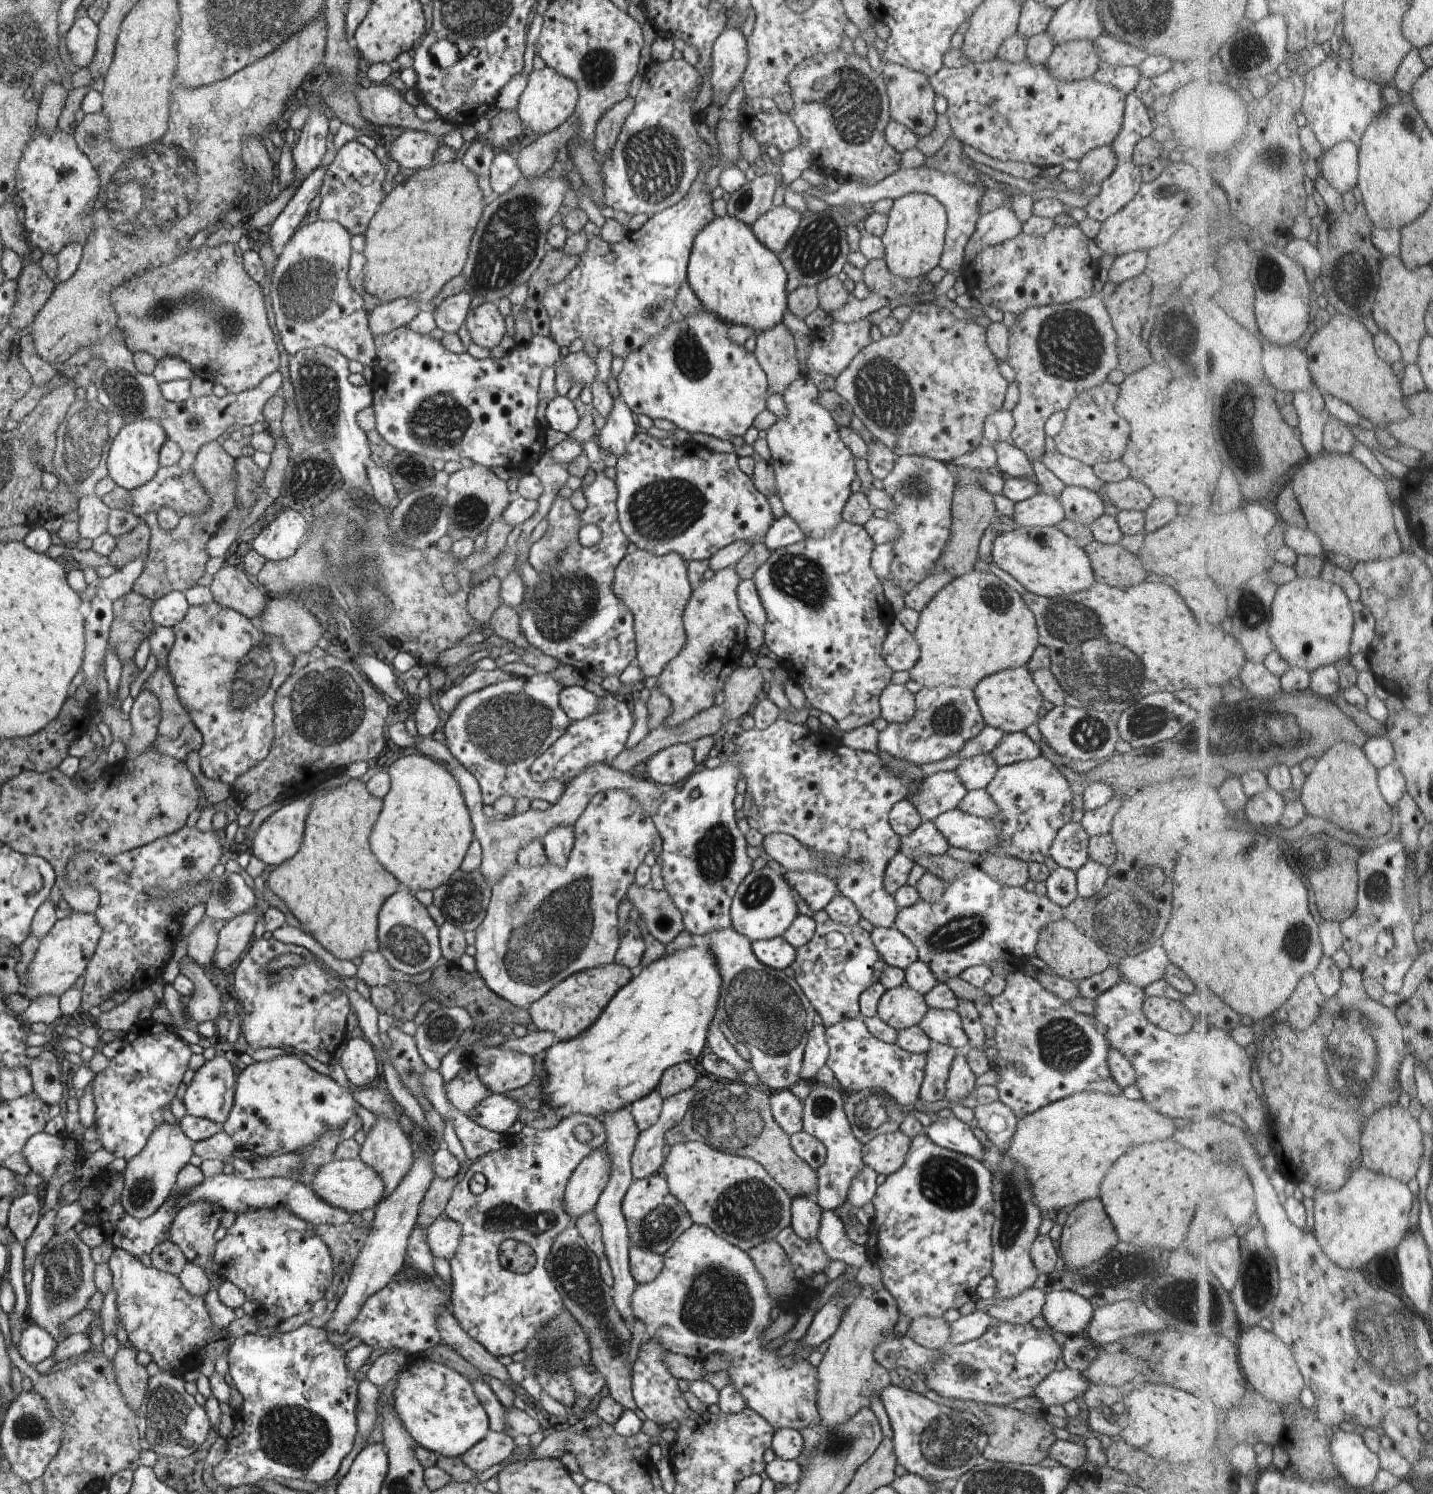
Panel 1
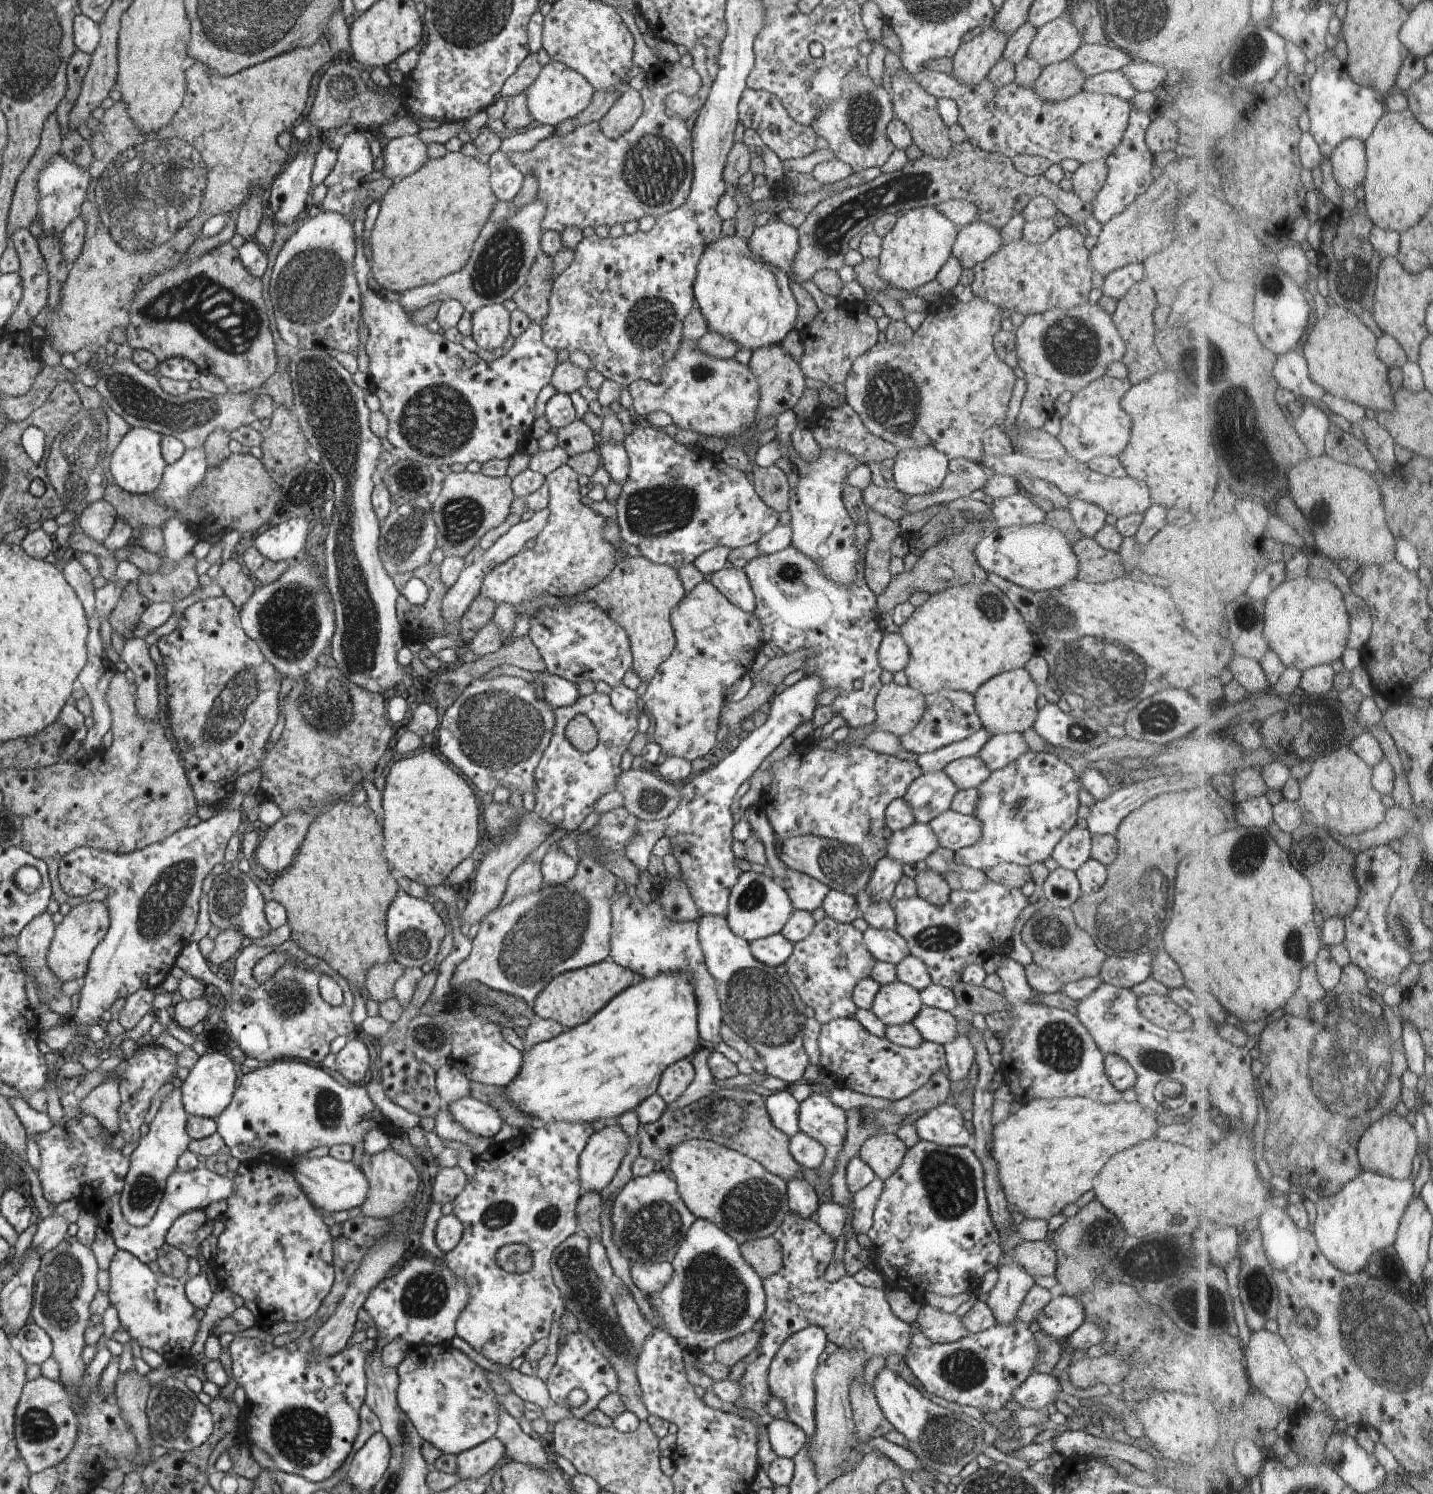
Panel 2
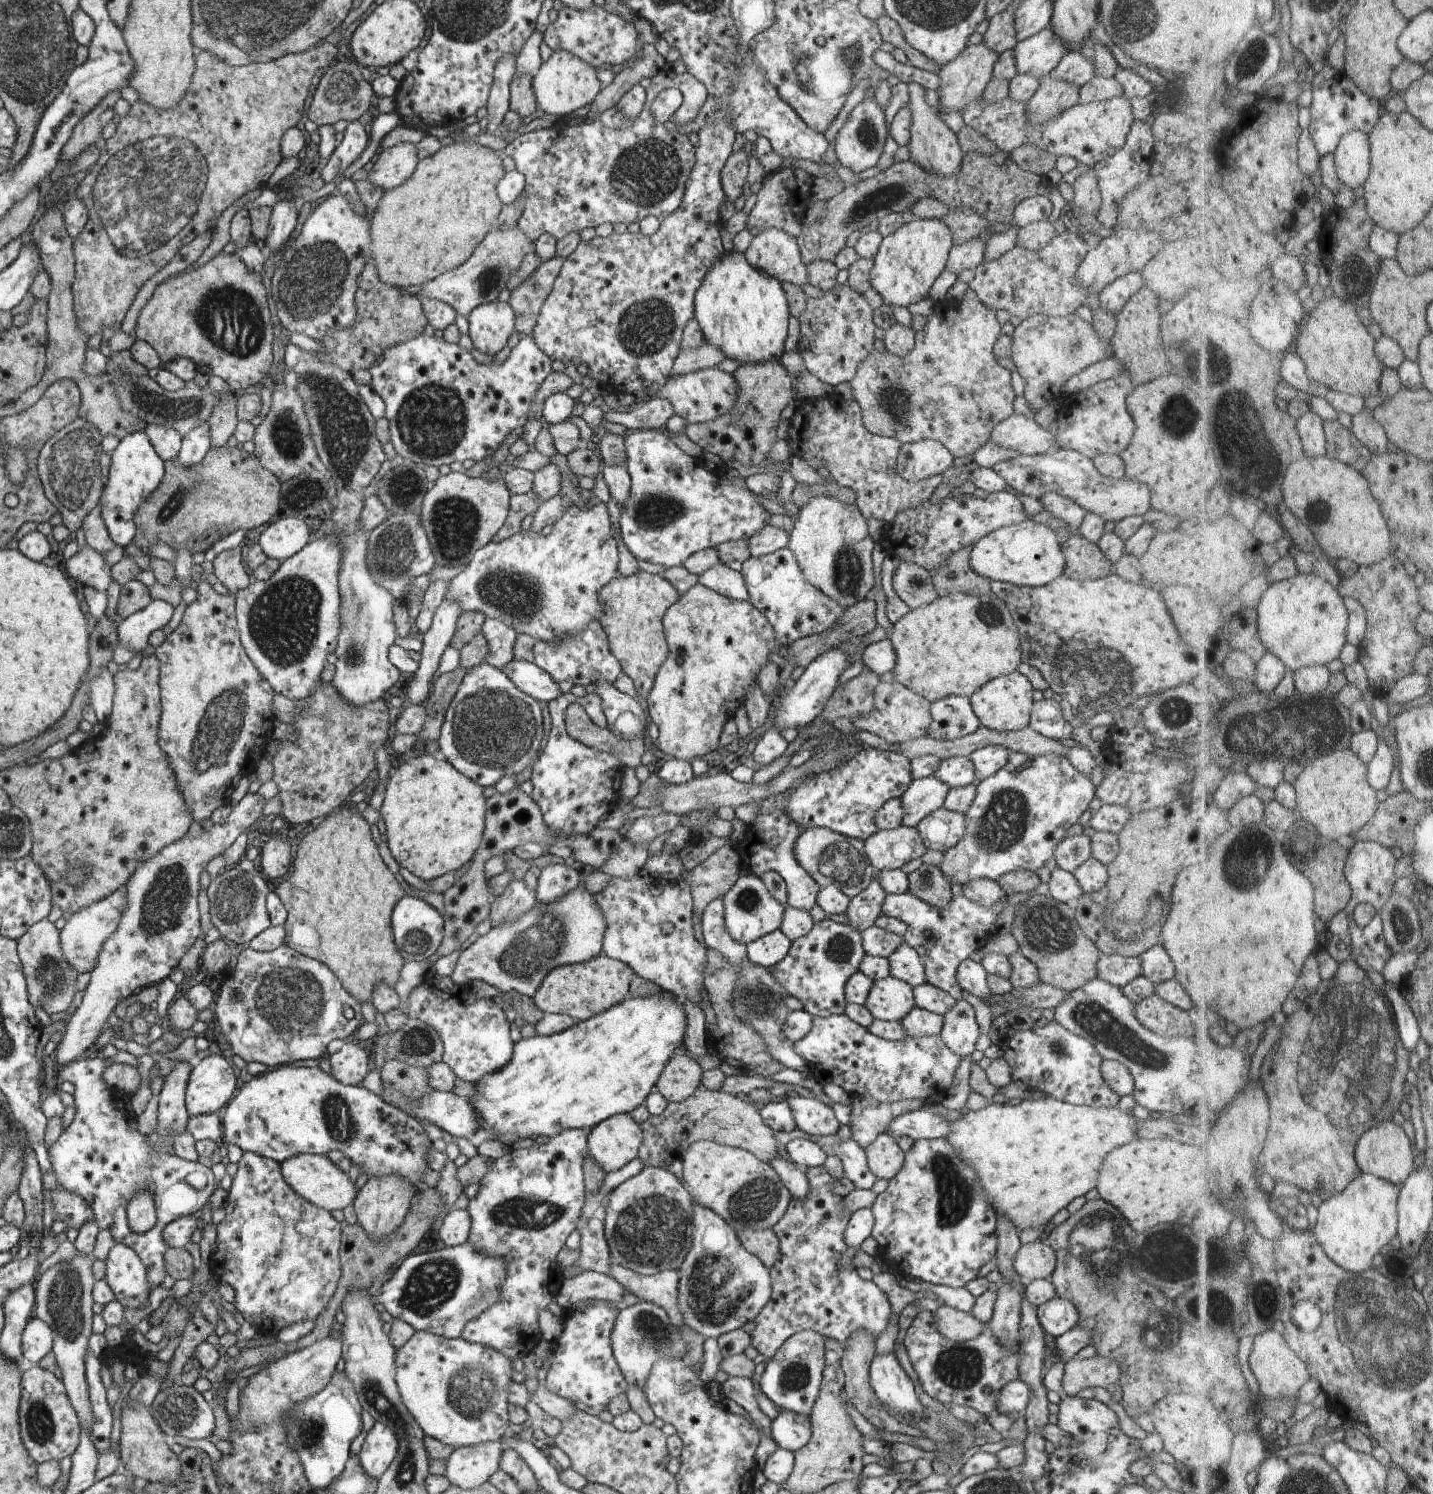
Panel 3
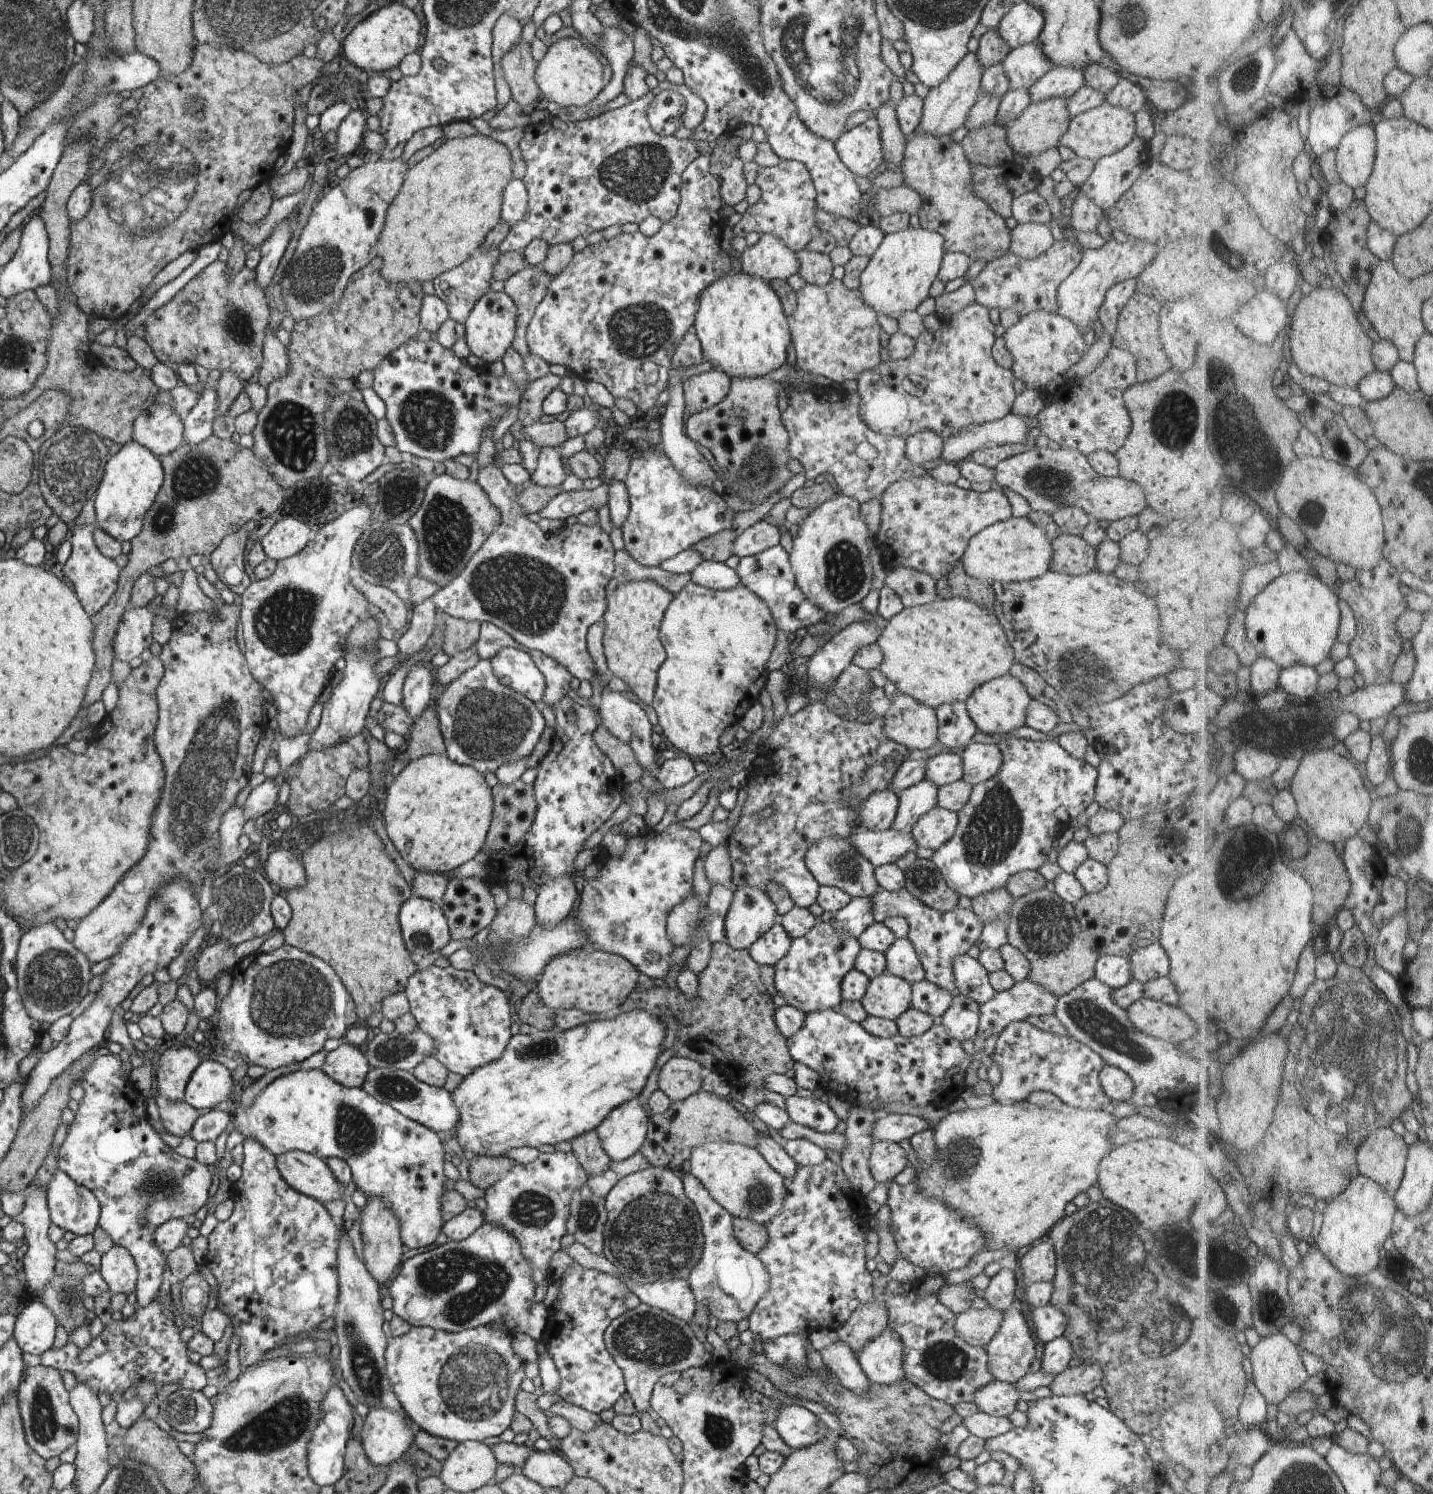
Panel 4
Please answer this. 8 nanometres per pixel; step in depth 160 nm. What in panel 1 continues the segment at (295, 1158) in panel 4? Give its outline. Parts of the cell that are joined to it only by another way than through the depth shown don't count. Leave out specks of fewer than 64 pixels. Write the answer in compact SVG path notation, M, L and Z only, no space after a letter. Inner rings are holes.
M334 1159L326 1167L323 1167L319 1174L316 1175L315 1182L310 1187L311 1190L322 1200L328 1202L330 1206L344 1210L347 1215L353 1213L361 1213L363 1210L377 1207L380 1202L383 1202L384 1180L382 1176L358 1159L337 1160Z

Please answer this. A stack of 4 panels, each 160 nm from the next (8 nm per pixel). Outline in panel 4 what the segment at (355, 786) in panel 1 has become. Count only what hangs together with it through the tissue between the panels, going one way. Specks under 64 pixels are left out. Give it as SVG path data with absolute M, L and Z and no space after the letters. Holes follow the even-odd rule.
M369 821L334 837L324 834L318 840L305 840L299 856L307 871L307 883L284 893L292 909L289 925L282 932L285 944L303 949L332 965L356 1001L357 1012L364 1024L372 1014L381 1011L384 998L402 993L408 977L417 971L417 960L406 948L399 923L401 906L414 894L412 886L406 883Z

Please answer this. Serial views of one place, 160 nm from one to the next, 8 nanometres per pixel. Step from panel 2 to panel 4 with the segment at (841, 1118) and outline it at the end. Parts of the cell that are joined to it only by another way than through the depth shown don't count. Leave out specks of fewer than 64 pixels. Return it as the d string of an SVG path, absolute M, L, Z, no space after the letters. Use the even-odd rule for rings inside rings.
M789 1096L786 1099L786 1110L794 1122L821 1133L833 1132L839 1121L827 1101L822 1102L819 1098Z

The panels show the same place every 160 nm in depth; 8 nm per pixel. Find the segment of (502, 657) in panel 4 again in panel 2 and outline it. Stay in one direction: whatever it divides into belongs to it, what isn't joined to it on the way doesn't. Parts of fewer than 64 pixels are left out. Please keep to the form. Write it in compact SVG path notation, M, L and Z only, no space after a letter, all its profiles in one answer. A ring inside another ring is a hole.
M547 670L541 673L534 673L535 685L536 679L544 684L545 700L555 707L567 707L576 704L581 697L576 683L570 682L558 675L553 675Z

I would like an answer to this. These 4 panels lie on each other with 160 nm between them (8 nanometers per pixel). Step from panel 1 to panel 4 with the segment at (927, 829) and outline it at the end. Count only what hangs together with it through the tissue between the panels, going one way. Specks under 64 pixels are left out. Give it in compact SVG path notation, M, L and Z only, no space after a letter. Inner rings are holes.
M856 827L848 838L850 844L875 867L895 863L908 851L916 851L917 844L911 833L890 828L883 831Z

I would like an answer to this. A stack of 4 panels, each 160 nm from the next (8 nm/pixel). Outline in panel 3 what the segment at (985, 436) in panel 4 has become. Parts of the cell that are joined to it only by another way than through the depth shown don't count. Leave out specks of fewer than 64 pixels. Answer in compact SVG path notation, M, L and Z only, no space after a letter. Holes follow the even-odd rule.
M1015 413L994 428L990 440L1022 455L1034 456L1059 449L1049 430L1038 426L1033 418Z

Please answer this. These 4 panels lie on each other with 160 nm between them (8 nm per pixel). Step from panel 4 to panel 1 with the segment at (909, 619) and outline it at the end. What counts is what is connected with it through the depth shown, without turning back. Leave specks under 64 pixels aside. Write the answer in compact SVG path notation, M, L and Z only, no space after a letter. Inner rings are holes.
M991 571L971 572L956 577L944 586L919 613L913 638L919 647L919 658L909 671L911 680L926 689L939 686L974 689L980 680L1005 669L1027 667L1032 654L1040 645L1035 615L1022 596Z

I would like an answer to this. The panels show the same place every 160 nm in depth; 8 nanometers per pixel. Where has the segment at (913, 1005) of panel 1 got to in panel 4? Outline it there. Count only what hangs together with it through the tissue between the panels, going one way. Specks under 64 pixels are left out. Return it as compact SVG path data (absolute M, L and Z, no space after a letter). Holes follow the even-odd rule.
M884 972L869 981L860 1001L868 1015L895 1021L911 1006L911 983Z

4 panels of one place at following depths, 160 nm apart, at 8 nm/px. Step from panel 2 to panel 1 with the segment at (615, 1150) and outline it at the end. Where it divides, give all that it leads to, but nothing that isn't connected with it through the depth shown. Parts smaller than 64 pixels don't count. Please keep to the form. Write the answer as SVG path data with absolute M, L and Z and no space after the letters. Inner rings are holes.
M606 1146L598 1148L596 1152L588 1154L580 1165L568 1178L568 1184L564 1188L564 1210L575 1221L578 1216L592 1212L600 1194L610 1176L610 1158L606 1152Z

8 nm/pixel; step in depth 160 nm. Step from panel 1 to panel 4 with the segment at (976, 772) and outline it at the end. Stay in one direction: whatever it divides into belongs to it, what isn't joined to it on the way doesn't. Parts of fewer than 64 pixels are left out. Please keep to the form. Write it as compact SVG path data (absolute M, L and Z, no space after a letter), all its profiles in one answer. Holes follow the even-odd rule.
M942 750L932 758L928 757L925 766L925 778L937 787L952 784L963 778L961 756L951 750Z

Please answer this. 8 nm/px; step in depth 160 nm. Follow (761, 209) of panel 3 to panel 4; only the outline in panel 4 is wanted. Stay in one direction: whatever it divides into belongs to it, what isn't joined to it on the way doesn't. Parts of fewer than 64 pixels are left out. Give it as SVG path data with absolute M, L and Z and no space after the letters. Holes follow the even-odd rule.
M786 159L773 167L758 167L756 184L760 187L761 198L754 205L749 206L742 214L741 220L733 226L736 236L745 237L747 234L765 235L769 234L778 237L792 251L797 253L799 250L806 249L807 244L816 238L822 231L816 225L816 186L810 178L805 164L799 160Z

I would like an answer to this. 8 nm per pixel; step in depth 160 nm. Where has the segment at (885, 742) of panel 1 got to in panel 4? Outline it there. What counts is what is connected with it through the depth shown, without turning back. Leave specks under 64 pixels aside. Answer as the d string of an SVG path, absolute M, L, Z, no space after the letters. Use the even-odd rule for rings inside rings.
M965 702L940 705L936 710L939 742L945 750L966 748L977 726L968 714Z

